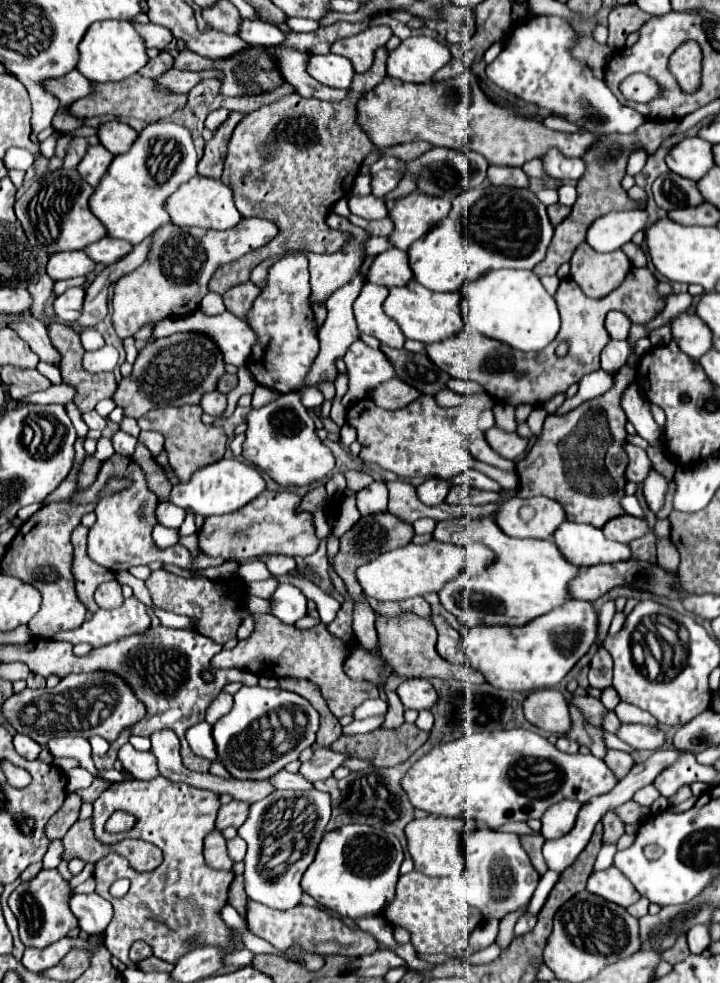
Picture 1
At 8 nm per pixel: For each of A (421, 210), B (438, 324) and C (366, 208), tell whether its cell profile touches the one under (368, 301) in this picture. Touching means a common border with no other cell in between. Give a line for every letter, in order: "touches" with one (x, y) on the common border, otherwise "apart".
A: apart
B: touches (391, 317)
C: apart

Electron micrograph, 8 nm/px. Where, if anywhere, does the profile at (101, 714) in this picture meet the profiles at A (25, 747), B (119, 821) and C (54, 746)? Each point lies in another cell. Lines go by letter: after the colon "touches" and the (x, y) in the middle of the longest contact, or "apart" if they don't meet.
A: touches (31, 738)
B: apart
C: touches (66, 735)

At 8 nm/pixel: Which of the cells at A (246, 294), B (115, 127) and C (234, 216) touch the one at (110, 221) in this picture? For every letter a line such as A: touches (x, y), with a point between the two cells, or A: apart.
A: apart
B: touches (129, 146)
C: touches (171, 194)

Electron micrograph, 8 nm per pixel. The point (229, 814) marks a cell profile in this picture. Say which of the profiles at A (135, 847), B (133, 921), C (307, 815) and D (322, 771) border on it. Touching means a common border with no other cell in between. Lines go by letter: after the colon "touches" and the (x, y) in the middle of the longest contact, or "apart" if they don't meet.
A: apart
B: touches (216, 816)
C: touches (246, 819)
D: apart

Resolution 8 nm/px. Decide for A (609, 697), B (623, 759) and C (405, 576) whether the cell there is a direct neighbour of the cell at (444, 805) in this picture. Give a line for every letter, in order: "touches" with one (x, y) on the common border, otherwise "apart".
A: apart
B: touches (610, 768)
C: apart

